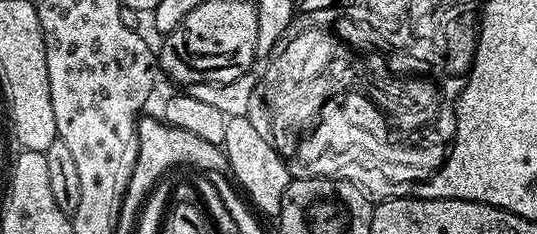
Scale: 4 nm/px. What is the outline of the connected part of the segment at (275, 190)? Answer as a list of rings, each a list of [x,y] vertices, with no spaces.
[[[231,116],[227,119],[227,134],[223,147],[229,160],[229,172],[239,185],[240,191],[247,197],[248,203],[262,217],[277,218],[281,214],[283,194],[289,185],[291,173],[285,165],[288,163],[276,151],[270,137],[265,137],[251,121],[249,116]]]

